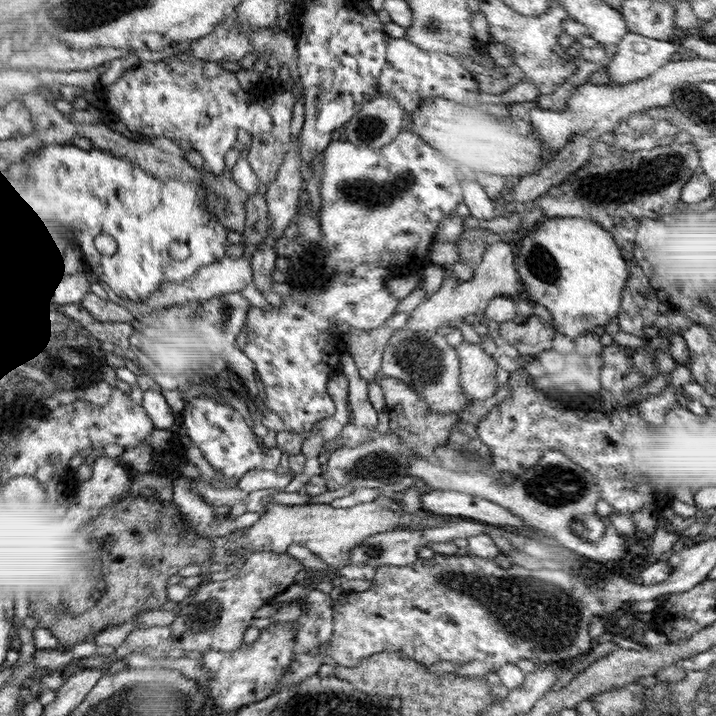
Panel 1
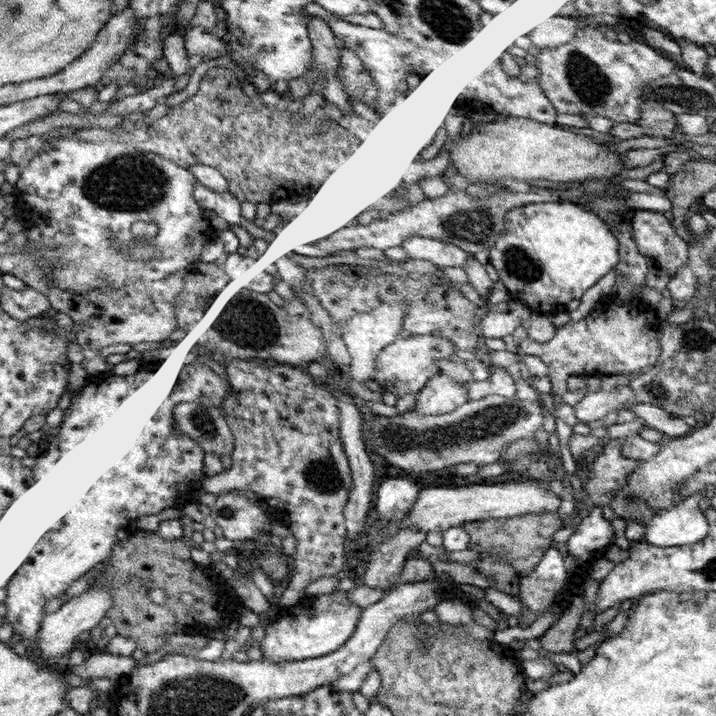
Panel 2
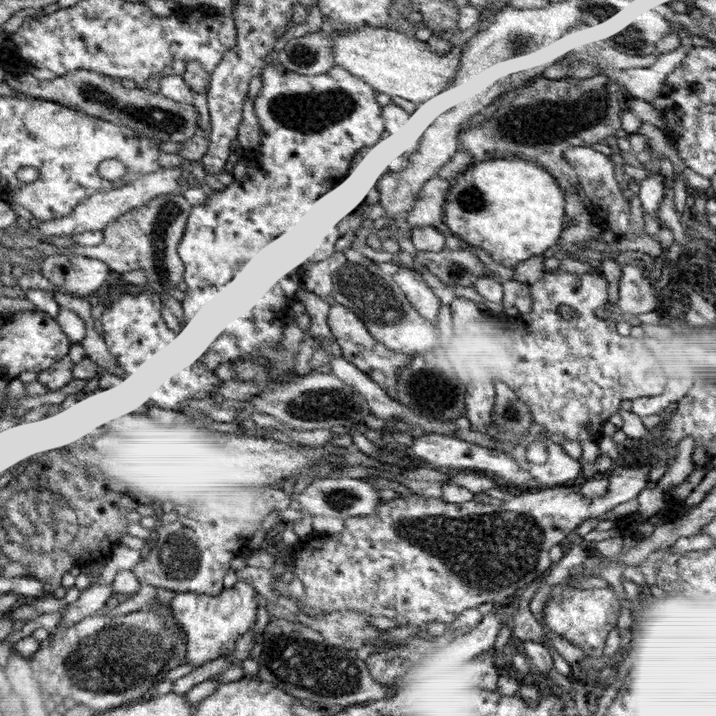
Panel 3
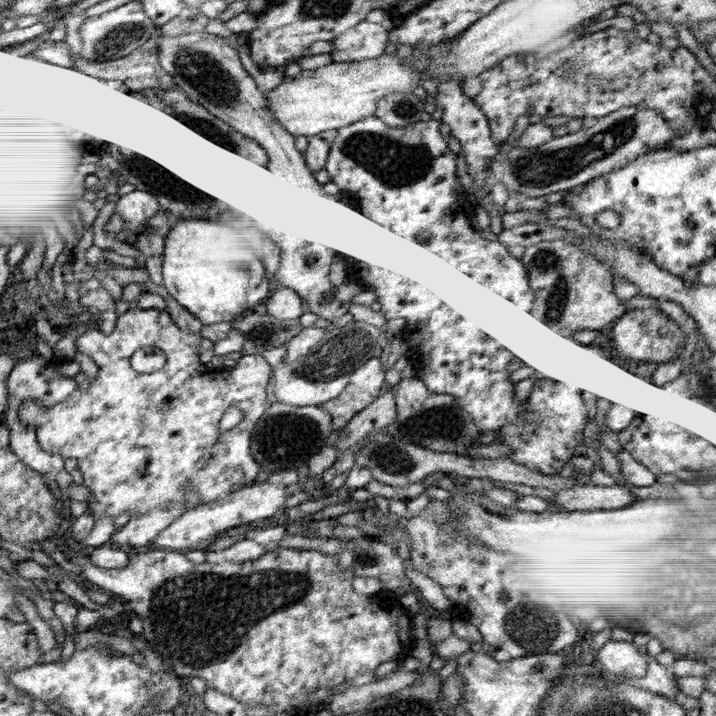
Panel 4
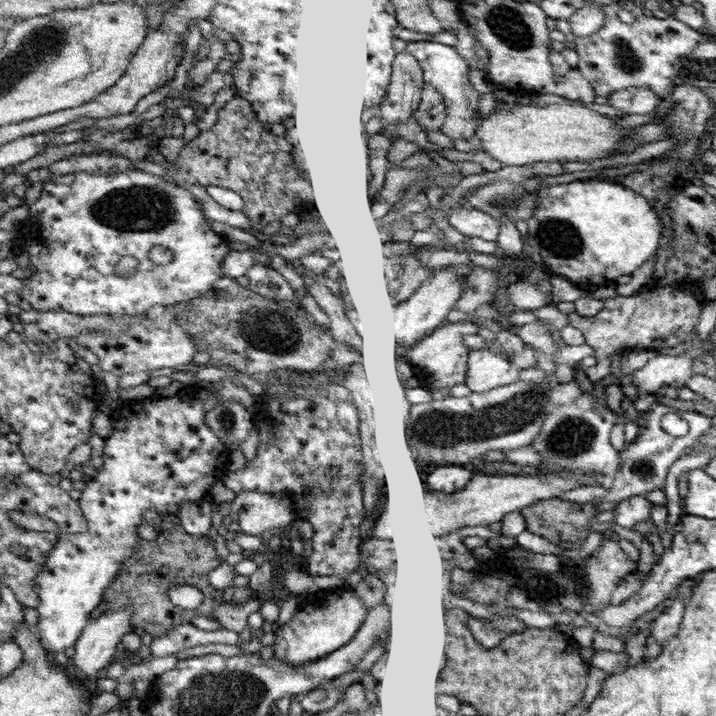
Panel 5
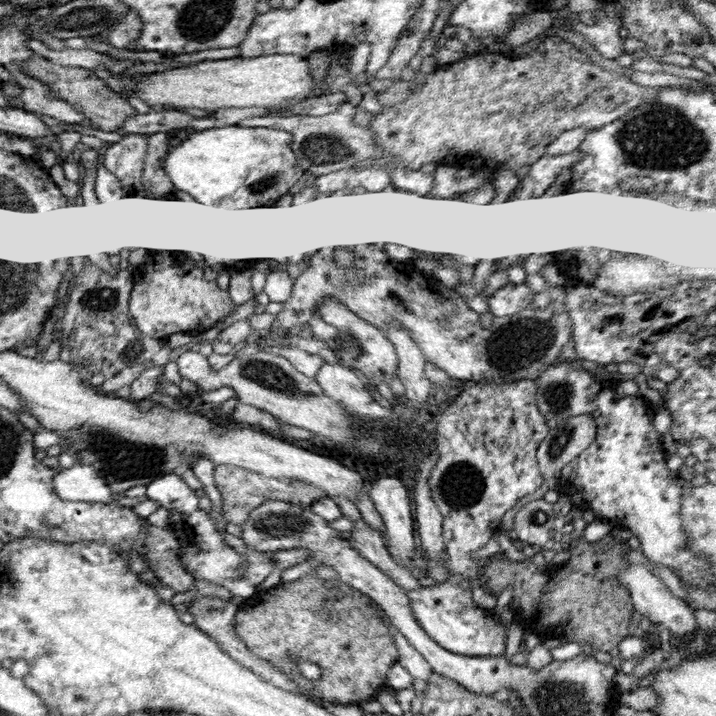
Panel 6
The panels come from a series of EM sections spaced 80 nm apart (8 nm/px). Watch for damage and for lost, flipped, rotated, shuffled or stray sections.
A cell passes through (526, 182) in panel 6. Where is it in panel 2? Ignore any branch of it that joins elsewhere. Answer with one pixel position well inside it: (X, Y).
(227, 207)

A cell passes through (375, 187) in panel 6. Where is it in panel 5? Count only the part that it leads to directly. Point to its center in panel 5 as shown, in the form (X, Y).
(472, 224)

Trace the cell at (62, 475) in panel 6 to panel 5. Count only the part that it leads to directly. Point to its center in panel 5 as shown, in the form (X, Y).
(707, 499)

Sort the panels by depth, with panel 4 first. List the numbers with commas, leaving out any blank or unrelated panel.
4, 3, 1, 5, 2, 6

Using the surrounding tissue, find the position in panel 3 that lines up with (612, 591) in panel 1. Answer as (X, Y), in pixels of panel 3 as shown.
(566, 508)

